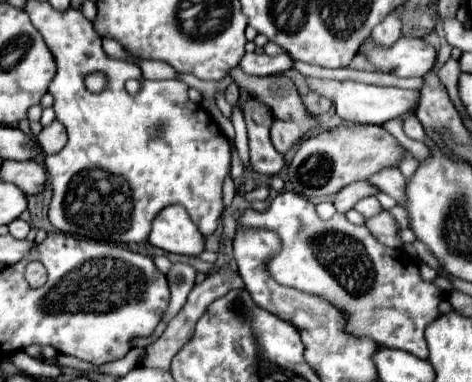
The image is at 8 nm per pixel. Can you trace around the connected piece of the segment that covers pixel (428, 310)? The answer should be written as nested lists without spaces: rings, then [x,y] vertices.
[[[280,192],[272,200],[268,212],[256,212],[250,208],[240,216],[238,222],[246,226],[270,228],[280,234],[282,252],[274,260],[270,260],[270,274],[282,286],[290,286],[306,294],[326,298],[332,306],[336,306],[344,314],[346,320],[344,332],[350,332],[352,336],[372,338],[378,346],[406,350],[422,360],[428,358],[424,330],[432,320],[440,316],[438,306],[446,298],[446,292],[440,290],[434,282],[426,282],[420,276],[418,262],[412,260],[412,256],[406,254],[402,248],[394,250],[386,248],[384,244],[378,244],[378,240],[370,236],[370,230],[366,226],[356,226],[348,222],[344,214],[334,214],[334,218],[326,222],[320,220],[316,216],[314,204],[296,192]]]

